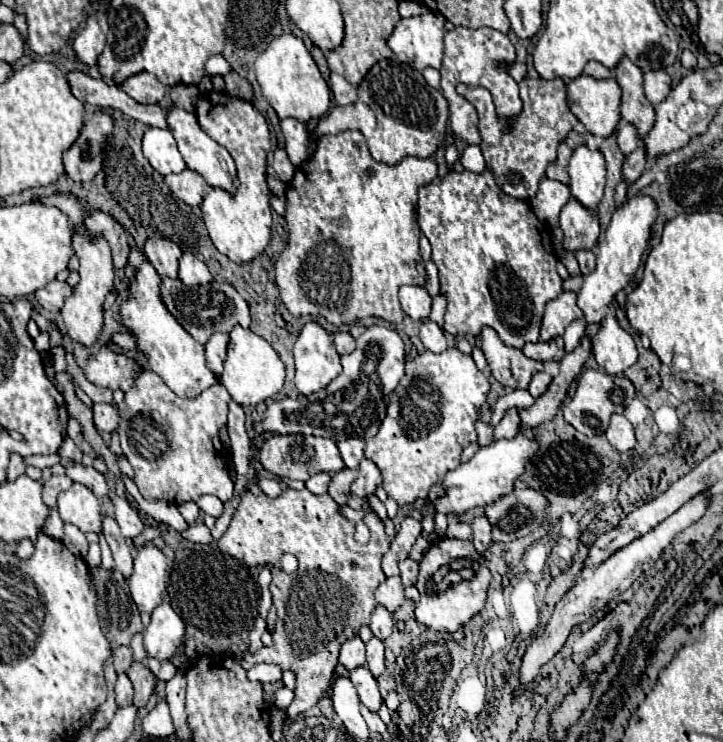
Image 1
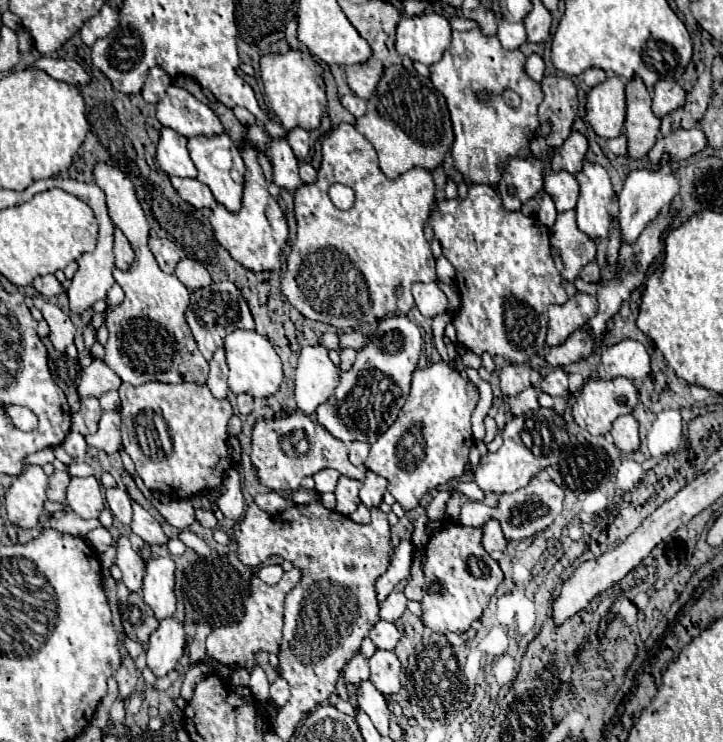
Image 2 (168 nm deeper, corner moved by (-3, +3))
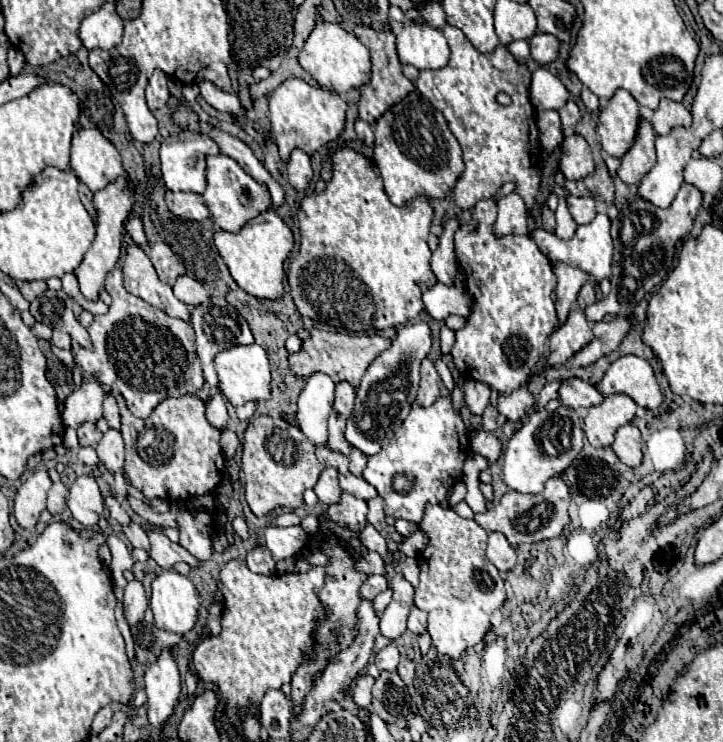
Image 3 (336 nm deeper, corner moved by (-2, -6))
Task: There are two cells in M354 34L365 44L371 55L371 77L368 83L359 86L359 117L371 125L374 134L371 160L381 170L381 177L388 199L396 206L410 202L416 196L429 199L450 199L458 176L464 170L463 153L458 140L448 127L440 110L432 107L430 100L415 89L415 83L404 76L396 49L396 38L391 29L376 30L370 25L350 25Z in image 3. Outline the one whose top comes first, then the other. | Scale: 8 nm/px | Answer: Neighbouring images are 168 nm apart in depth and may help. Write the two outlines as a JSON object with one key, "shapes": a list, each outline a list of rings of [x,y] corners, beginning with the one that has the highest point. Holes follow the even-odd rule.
{"shapes":[[[[350,25],[354,34],[365,44],[371,55],[371,77],[368,83],[359,86],[360,100],[358,100],[359,117],[370,125],[382,116],[395,102],[402,100],[408,93],[413,92],[415,83],[404,76],[403,64],[400,63],[396,49],[396,38],[391,29],[376,30],[370,25]]],[[[414,89],[395,102],[371,125],[374,134],[371,160],[381,170],[388,199],[396,206],[416,196],[429,199],[450,199],[458,176],[464,170],[463,153],[458,140],[448,127],[440,110]]]]}

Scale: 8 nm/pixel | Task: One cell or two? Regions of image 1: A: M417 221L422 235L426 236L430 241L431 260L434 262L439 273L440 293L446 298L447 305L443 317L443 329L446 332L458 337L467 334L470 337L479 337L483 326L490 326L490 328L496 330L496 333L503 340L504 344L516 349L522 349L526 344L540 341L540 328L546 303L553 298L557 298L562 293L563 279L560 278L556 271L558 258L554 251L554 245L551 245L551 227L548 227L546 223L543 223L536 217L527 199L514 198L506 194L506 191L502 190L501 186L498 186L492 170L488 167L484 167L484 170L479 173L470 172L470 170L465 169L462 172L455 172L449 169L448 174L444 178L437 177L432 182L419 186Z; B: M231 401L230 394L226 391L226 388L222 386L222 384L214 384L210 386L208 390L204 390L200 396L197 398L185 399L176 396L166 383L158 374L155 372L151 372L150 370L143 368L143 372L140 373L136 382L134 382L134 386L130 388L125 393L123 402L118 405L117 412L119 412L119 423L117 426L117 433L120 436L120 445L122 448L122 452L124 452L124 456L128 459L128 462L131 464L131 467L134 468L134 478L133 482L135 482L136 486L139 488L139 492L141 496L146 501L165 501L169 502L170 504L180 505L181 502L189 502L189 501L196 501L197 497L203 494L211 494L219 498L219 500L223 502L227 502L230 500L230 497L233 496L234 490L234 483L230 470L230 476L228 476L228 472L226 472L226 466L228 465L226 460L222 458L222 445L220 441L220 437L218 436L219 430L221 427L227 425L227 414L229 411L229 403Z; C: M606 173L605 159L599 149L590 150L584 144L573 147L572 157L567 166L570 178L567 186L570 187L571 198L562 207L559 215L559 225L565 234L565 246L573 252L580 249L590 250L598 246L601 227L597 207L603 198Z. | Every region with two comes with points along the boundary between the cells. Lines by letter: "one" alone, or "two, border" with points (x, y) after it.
A: one
B: one
C: two, border (571, 197), (575, 197), (583, 205), (596, 211)

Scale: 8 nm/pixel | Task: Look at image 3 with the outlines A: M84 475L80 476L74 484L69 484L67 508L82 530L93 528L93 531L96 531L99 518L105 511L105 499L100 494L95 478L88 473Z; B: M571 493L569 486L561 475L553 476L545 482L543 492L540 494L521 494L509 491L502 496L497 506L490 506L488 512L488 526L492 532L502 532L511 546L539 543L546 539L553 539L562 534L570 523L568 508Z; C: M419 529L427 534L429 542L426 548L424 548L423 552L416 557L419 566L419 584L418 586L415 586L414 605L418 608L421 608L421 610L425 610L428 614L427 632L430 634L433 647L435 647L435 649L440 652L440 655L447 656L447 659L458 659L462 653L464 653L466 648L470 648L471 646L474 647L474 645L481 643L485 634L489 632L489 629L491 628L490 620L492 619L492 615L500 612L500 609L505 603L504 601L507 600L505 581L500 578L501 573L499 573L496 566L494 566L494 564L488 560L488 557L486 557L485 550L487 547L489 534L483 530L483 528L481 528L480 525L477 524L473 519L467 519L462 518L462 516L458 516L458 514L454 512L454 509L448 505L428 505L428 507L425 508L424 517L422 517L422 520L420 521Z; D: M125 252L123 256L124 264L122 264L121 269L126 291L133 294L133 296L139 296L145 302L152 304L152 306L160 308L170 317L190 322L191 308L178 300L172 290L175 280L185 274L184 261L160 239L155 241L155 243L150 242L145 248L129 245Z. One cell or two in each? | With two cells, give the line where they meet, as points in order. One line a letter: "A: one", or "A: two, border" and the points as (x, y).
A: one
B: one
C: one
D: two, border (144, 248), (144, 252), (153, 265), (157, 277), (171, 287)

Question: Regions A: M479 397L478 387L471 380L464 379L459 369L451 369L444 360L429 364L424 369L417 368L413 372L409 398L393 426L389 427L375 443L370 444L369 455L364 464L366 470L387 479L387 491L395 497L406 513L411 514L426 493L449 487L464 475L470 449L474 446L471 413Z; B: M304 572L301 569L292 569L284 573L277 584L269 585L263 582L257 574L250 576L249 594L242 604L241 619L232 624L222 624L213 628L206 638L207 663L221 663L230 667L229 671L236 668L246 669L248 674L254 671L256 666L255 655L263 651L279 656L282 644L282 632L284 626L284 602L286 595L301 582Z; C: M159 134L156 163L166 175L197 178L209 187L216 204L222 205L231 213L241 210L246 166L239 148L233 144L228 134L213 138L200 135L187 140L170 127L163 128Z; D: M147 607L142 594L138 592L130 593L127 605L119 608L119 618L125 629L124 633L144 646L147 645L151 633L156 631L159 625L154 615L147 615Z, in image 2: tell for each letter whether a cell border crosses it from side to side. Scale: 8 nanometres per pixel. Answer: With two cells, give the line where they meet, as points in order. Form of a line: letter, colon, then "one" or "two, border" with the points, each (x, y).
A: one
B: one
C: two, border (188, 140), (186, 146), (188, 155), (196, 168), (196, 177)
D: one

